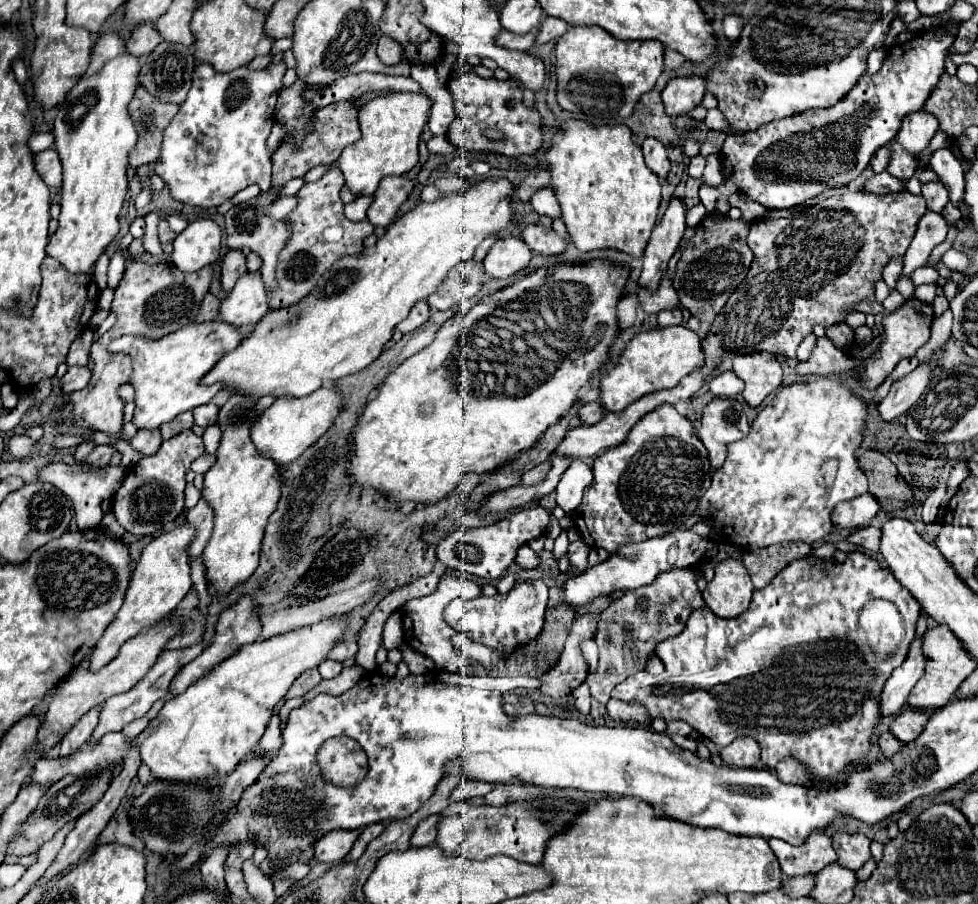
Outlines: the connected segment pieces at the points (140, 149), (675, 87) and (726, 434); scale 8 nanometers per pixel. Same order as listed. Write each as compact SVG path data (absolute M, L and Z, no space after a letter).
M137 86L133 100L129 102L129 114L137 128L139 140L129 154L129 164L139 168L143 164L155 162L161 146L161 136L171 118L177 114L179 106L163 104L157 98L151 98L143 86Z
M687 76L687 78L673 78L667 82L665 90L661 92L665 112L675 118L679 114L687 114L695 106L701 104L705 94L705 80L701 76Z
M713 398L705 406L697 436L709 452L711 468L721 468L727 456L727 444L737 442L747 434L749 422L739 400Z

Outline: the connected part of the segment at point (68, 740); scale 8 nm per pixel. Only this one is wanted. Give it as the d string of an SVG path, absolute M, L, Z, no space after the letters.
M99 706L95 708L95 710L89 710L69 732L67 732L67 736L63 738L63 742L61 742L61 758L67 758L67 756L71 756L73 752L77 752L79 748L81 748L81 744L85 744L89 738L91 738L91 734L93 734L93 730L95 730L95 726L97 726L97 720L99 720Z

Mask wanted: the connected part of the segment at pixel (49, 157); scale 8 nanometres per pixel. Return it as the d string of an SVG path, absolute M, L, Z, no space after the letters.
M49 148L43 152L33 154L35 160L35 170L37 174L43 178L43 182L51 188L61 188L61 162L59 162L59 154Z

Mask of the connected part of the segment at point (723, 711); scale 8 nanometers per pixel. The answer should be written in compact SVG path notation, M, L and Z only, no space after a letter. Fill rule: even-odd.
M855 550L843 564L821 558L799 558L785 566L769 586L755 590L751 606L733 620L717 618L707 606L693 610L685 630L658 643L655 648L665 672L655 676L641 670L615 686L611 696L627 702L641 702L651 718L661 716L665 722L683 720L721 748L729 746L737 736L753 736L763 750L763 758L769 758L771 770L783 758L797 758L801 764L809 766L813 778L829 784L837 774L845 772L847 764L855 764L869 754L869 738L879 724L879 694L887 676L909 652L919 612L921 606L913 602L911 592L871 554ZM877 598L893 602L905 620L905 638L897 650L885 658L871 658L869 652L863 652L863 646L853 640L861 608ZM697 628L701 628L701 650Z

